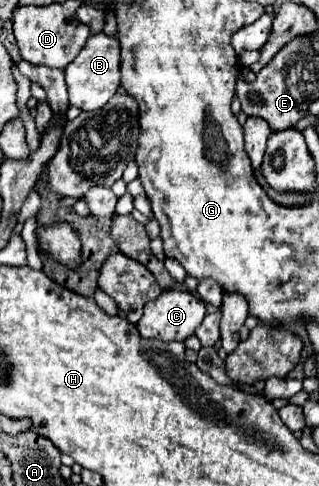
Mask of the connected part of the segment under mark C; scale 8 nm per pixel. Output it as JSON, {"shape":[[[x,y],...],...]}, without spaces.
{"shape":[[[166,289],[158,297],[158,301],[150,301],[150,305],[146,305],[142,319],[138,321],[138,331],[144,339],[160,339],[166,343],[186,341],[196,333],[204,315],[206,315],[206,305],[202,299],[184,289]]]}

